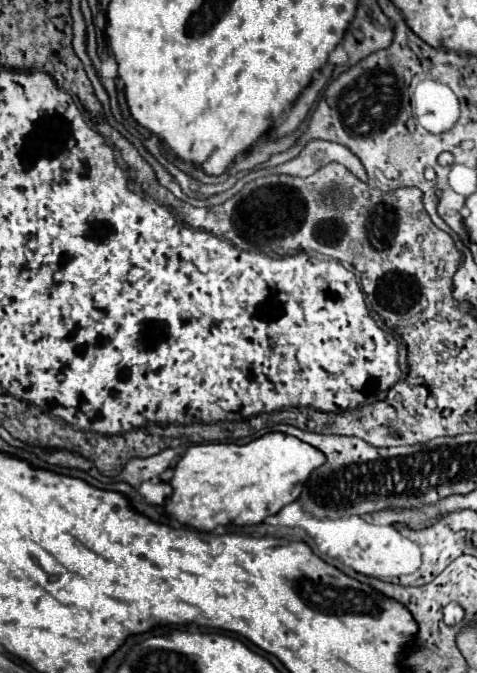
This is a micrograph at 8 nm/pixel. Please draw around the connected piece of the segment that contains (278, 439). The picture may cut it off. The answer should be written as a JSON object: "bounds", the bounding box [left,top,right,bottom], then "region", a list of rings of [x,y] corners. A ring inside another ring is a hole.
{"bounds":[162,434,324,532],"region":[[[272,434],[270,438],[258,438],[248,446],[190,446],[182,458],[174,464],[172,480],[172,496],[168,496],[162,504],[164,512],[178,520],[184,526],[192,526],[196,530],[212,532],[216,526],[248,526],[260,524],[266,516],[276,514],[282,506],[294,502],[302,490],[302,484],[308,480],[310,472],[324,464],[324,454],[312,448],[298,438],[284,438],[282,434]]]}

